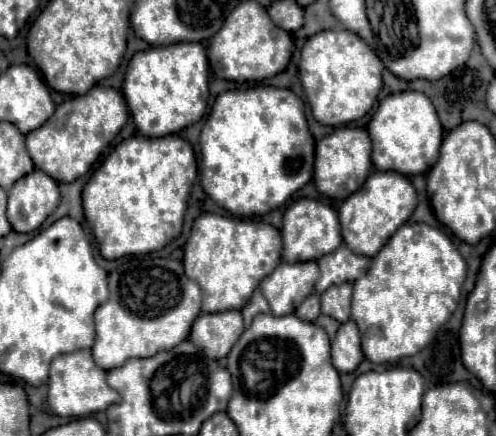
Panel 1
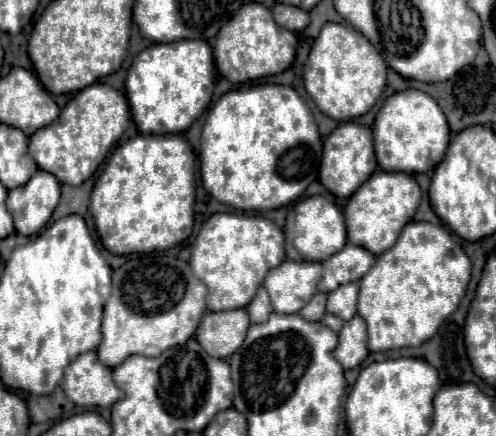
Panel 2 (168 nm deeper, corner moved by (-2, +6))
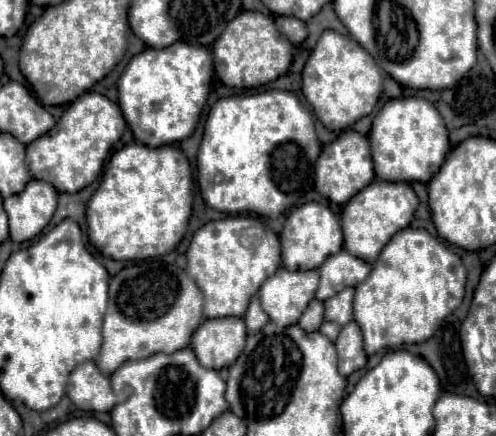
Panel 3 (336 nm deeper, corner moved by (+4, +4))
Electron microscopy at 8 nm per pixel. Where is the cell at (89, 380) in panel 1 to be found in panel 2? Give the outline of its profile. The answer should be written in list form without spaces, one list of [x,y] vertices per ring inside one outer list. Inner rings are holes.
[[[81,353],[63,373],[63,393],[81,407],[111,407],[123,397],[115,387],[111,369],[97,361],[97,353]]]

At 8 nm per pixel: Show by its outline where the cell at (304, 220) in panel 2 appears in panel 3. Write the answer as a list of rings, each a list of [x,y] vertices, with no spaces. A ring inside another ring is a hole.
[[[303,203],[301,207],[291,209],[285,219],[279,239],[281,239],[281,249],[283,249],[281,259],[283,259],[283,265],[289,267],[289,271],[317,269],[329,255],[335,255],[337,251],[343,249],[339,219],[329,207],[321,203]]]

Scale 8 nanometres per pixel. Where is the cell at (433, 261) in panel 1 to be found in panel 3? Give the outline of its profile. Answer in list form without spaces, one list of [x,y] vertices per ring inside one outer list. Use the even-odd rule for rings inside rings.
[[[403,229],[385,245],[379,259],[373,263],[371,275],[365,283],[355,287],[355,299],[353,299],[353,311],[355,311],[355,323],[361,327],[363,339],[365,339],[365,351],[367,355],[373,355],[383,349],[399,349],[403,345],[415,345],[427,341],[439,323],[451,315],[463,301],[467,285],[467,271],[461,263],[461,259],[447,249],[439,239],[431,237],[425,229]]]

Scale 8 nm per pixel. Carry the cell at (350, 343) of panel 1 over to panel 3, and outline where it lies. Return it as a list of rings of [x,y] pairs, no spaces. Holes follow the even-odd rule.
[[[355,321],[341,329],[335,347],[339,357],[339,373],[343,377],[349,377],[353,371],[359,371],[365,367],[367,355],[363,351],[363,335]]]

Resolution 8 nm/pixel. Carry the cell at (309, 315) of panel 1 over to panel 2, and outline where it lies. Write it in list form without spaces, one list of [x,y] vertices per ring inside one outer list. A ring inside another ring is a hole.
[[[315,293],[315,297],[311,297],[311,301],[299,311],[299,315],[307,321],[321,321],[321,317],[325,315],[325,303],[327,303],[327,295]]]

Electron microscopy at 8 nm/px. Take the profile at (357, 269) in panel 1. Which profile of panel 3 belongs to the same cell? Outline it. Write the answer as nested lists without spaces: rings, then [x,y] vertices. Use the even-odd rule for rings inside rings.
[[[341,249],[337,255],[331,255],[319,267],[321,281],[315,297],[325,301],[337,295],[337,291],[343,291],[345,287],[355,287],[367,279],[369,271],[371,265],[367,261],[361,261],[355,255],[349,255],[345,249]]]

